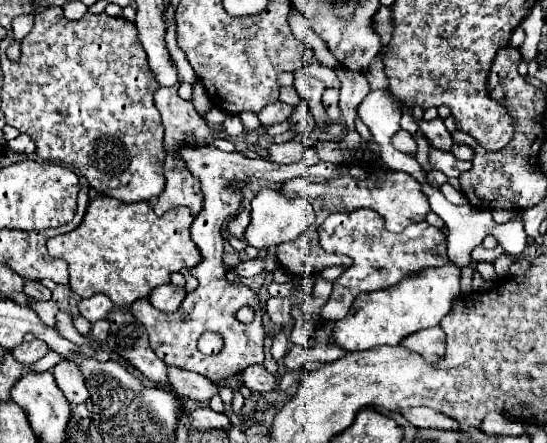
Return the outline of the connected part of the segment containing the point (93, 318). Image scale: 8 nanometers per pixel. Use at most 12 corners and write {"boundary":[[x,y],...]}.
{"boundary":[[105,294],[79,300],[79,312],[85,320],[105,320],[113,310]]}

